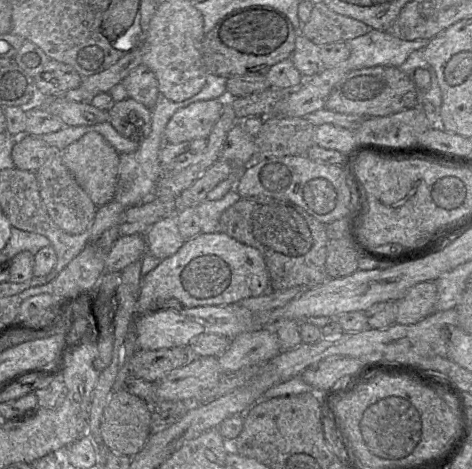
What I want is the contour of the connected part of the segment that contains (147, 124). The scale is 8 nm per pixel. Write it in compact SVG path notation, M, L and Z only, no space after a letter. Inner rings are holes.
M132 98L114 102L108 113L108 122L129 140L140 142L151 132L151 110Z

